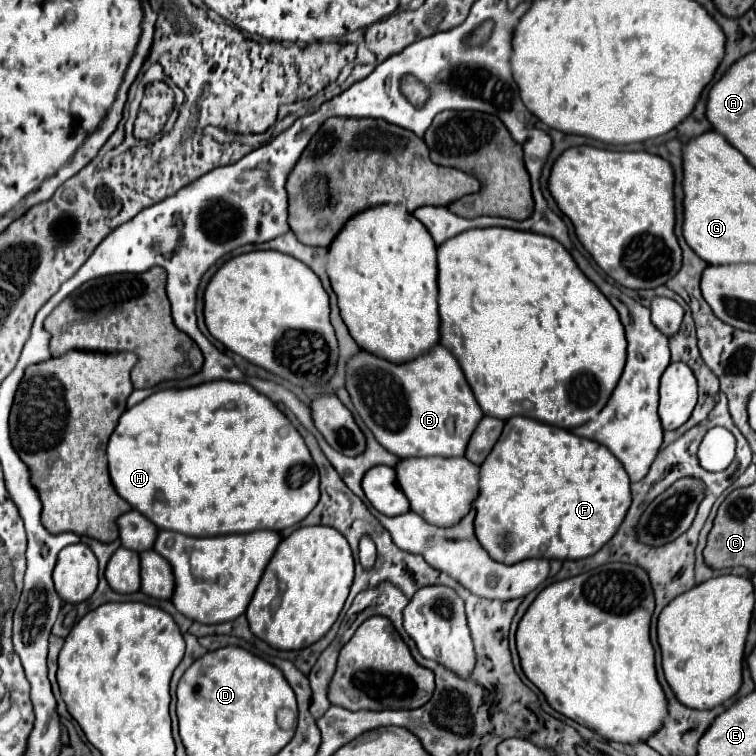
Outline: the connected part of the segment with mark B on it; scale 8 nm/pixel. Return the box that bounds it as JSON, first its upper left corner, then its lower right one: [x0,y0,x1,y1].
[346,345,484,459]

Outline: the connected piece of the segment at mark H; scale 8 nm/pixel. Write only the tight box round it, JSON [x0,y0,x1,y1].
[108,381,320,537]

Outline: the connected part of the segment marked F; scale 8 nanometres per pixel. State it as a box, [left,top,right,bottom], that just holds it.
[476,417,632,565]

